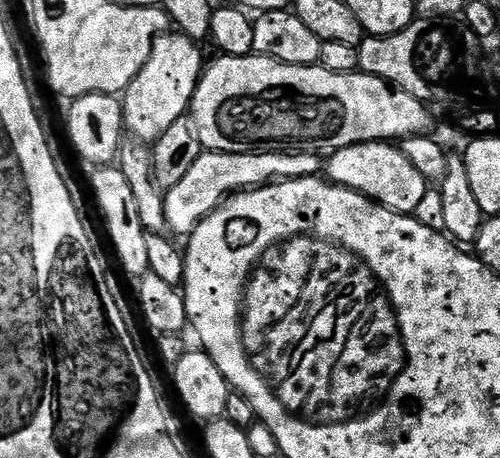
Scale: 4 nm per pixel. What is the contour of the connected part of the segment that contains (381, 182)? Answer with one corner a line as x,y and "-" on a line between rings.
392,142
351,144
339,148
327,157
326,176
334,184
360,192
390,210
405,214
415,214
418,202
422,202
430,191
429,181
414,170
414,162
410,162
410,158
406,158
406,154

